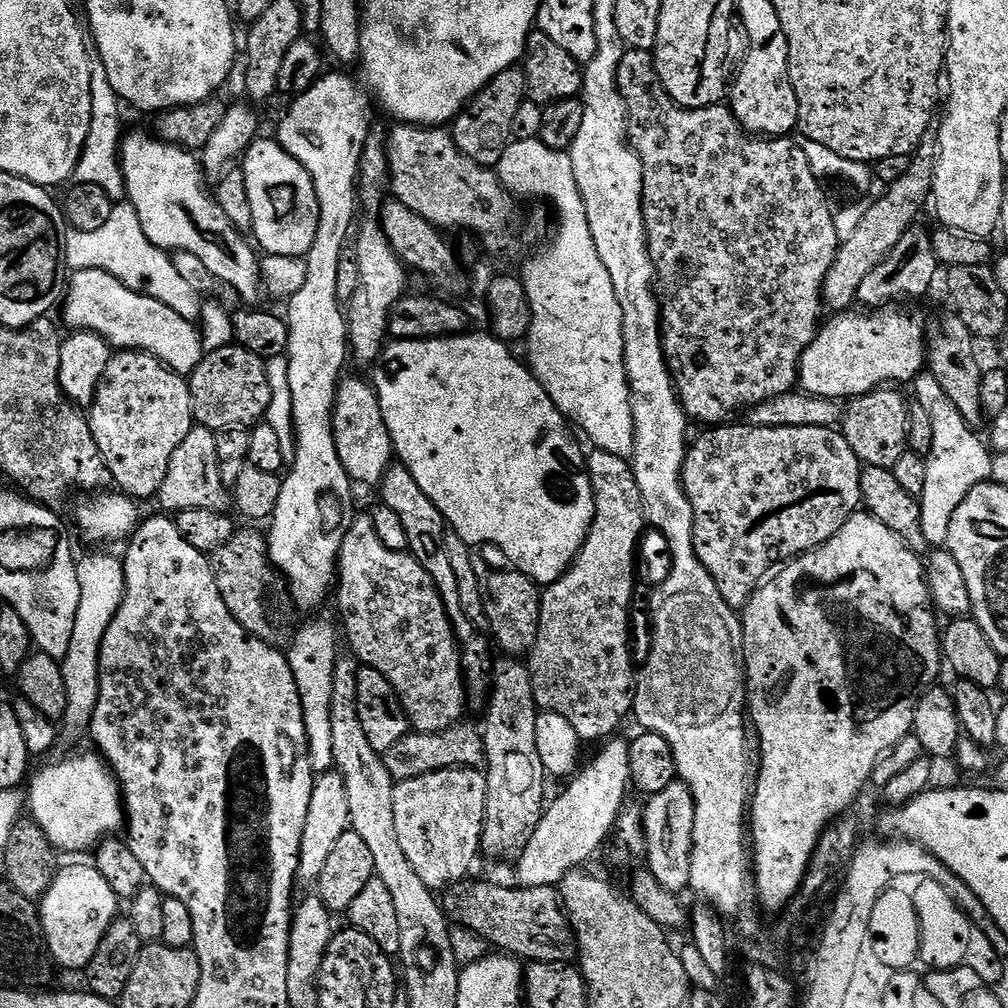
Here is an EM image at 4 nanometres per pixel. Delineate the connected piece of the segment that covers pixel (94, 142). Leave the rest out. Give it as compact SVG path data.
M99 62L93 63L90 78L90 134L86 134L86 146L82 150L74 180L78 184L89 184L106 190L113 202L123 201L128 195L124 171L120 168L120 108L122 101L114 86L110 86L106 66Z

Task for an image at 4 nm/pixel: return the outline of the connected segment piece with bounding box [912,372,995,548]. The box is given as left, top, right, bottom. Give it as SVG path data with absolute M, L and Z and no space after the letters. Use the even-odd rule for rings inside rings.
M920 373L913 381L912 387L915 403L926 411L933 429L932 448L925 457L927 462L925 489L918 497L922 510L922 532L929 547L945 547L954 511L974 486L993 479L995 459L987 443L976 436L978 434L969 427L932 373Z

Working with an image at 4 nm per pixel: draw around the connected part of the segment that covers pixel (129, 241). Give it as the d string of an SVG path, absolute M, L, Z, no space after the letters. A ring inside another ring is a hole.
M117 203L110 214L110 222L98 230L69 231L66 236L66 264L67 267L69 264L69 269L78 272L106 270L106 274L114 274L114 278L118 278L130 290L146 294L158 302L166 302L166 306L182 314L182 318L199 321L201 293L190 290L190 285L178 275L178 270L174 270L172 256L146 238L146 230L142 230L142 222L138 222L138 210L134 210L132 204Z

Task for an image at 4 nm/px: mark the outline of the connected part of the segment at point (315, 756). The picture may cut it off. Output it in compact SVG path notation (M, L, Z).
M316 620L305 628L303 625L296 633L287 657L294 674L294 682L298 682L298 694L302 698L302 714L306 722L308 757L312 763L312 771L316 774L329 771L333 767L330 746L330 690L334 686L334 666L338 659L335 630L324 620Z

